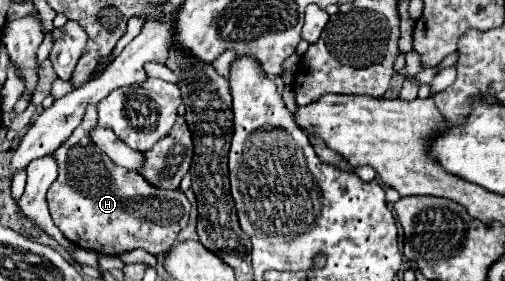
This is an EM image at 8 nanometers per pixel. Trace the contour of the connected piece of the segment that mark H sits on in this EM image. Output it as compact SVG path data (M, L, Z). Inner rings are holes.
M88 107L84 121L56 149L54 157L60 175L48 189L48 207L52 221L76 247L94 249L104 255L120 255L132 249L146 249L160 255L174 245L178 233L188 225L190 203L180 189L160 189L150 185L140 173L132 173L104 157L92 145L92 129L96 127L96 107Z

